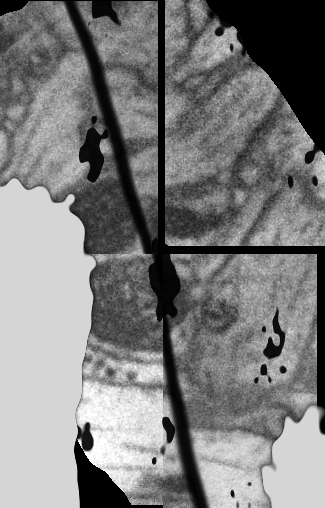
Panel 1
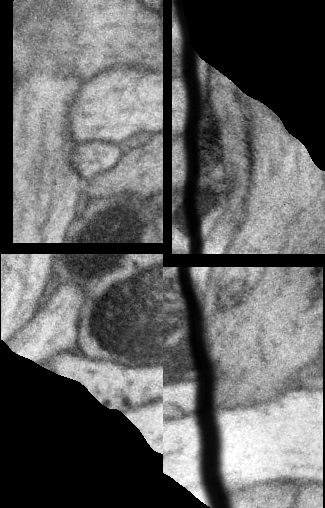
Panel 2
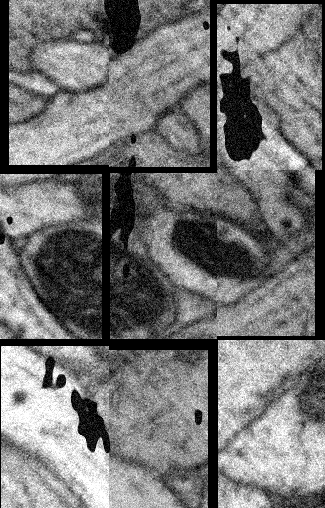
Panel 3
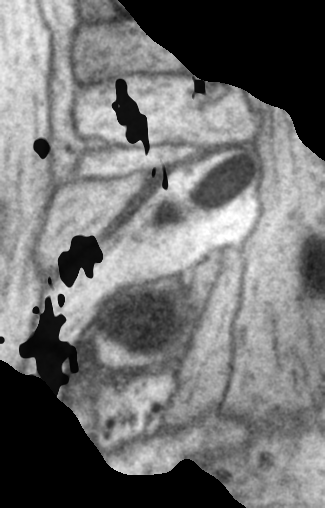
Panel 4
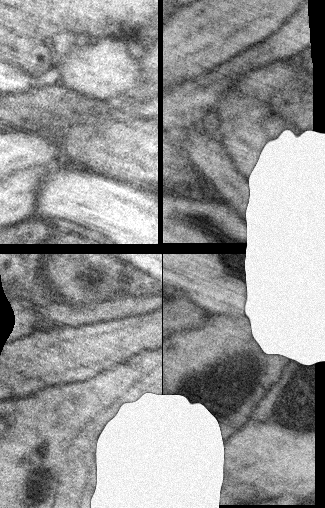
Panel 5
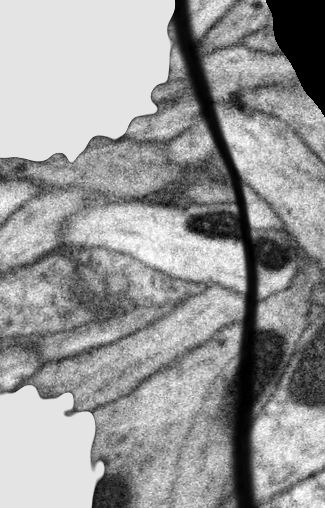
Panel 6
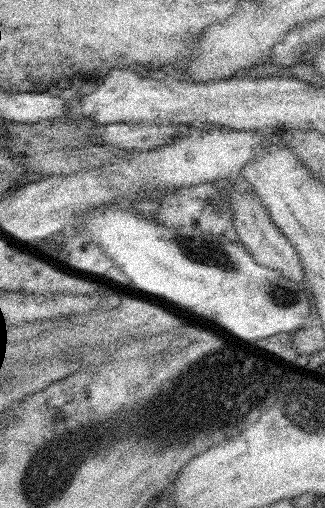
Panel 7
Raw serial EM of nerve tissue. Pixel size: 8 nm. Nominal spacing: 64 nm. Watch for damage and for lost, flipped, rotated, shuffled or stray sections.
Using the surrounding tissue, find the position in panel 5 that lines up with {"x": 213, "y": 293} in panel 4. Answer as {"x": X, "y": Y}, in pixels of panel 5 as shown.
{"x": 155, "y": 317}

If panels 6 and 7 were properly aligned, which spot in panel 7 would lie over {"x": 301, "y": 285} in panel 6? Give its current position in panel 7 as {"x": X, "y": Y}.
{"x": 301, "y": 328}

